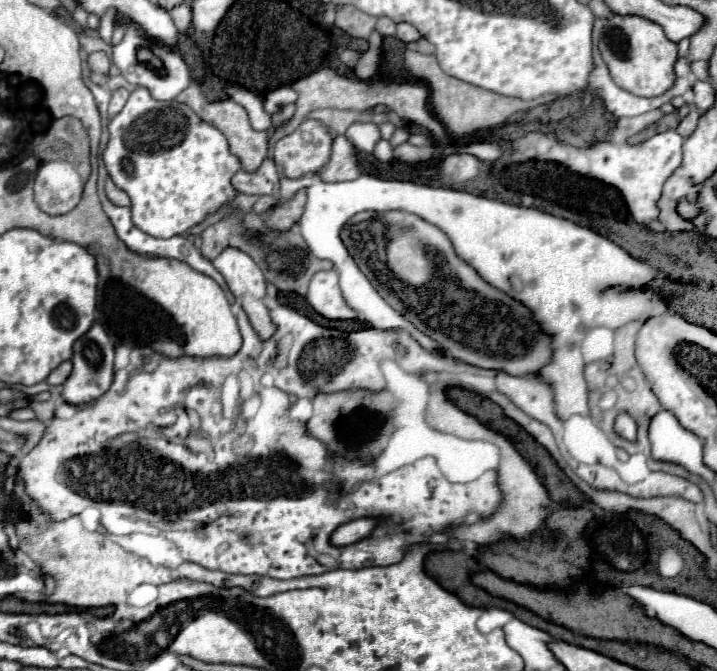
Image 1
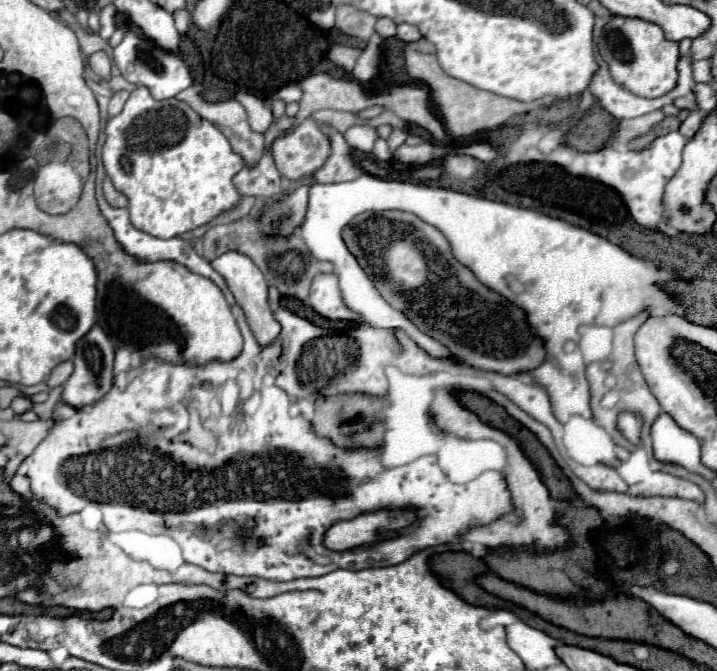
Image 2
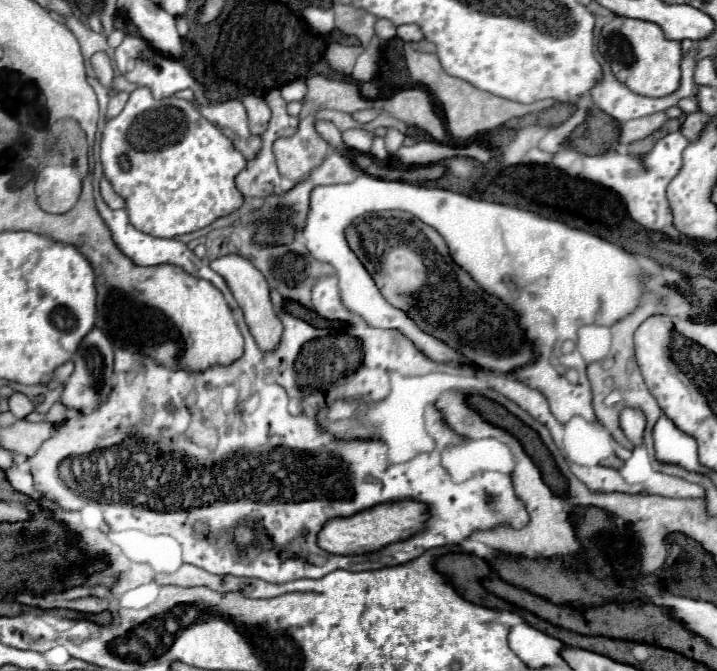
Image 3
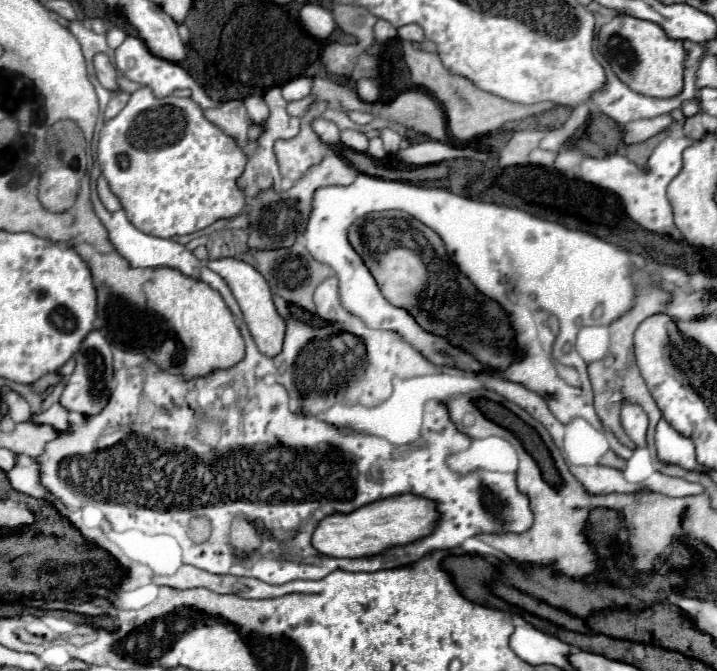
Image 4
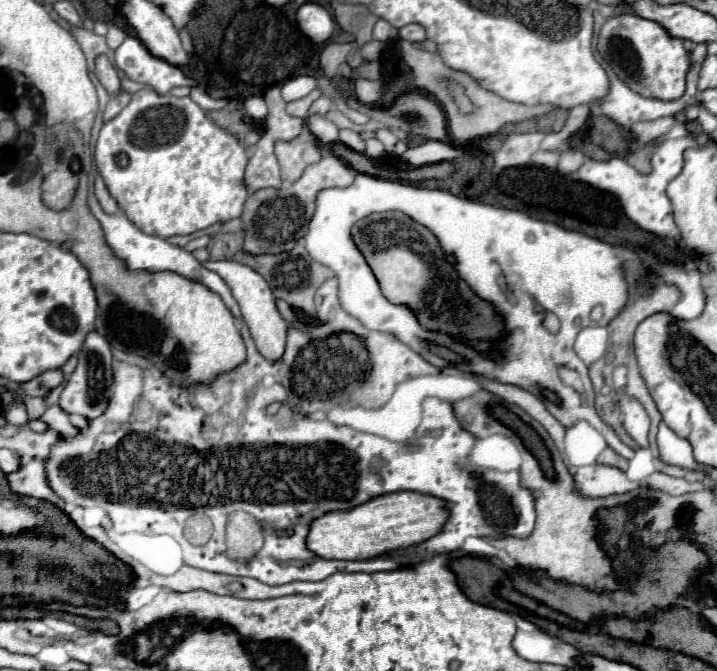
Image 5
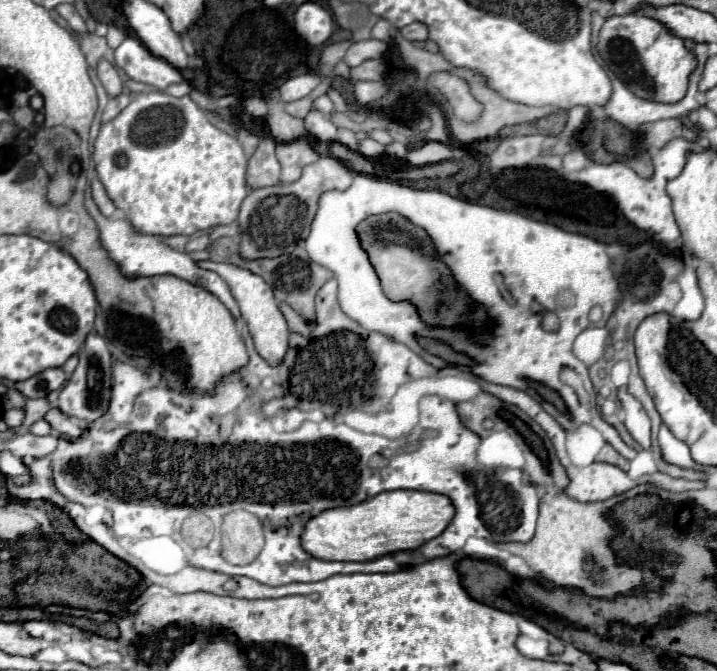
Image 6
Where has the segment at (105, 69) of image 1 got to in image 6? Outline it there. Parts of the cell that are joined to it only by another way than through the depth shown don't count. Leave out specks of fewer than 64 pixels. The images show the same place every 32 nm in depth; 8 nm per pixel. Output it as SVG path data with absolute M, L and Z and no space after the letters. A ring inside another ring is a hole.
M100 60L96 72L98 72L98 78L100 78L102 86L106 88L108 96L110 96L110 98L116 98L116 96L122 92L122 78L120 78L118 70L116 70L110 62Z

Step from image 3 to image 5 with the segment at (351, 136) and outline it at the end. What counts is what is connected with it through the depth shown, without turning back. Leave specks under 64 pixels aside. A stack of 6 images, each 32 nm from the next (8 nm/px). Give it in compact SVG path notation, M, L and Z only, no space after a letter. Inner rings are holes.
M340 130L340 142L346 144L348 148L356 150L356 152L362 152L364 150L364 140L354 130Z

